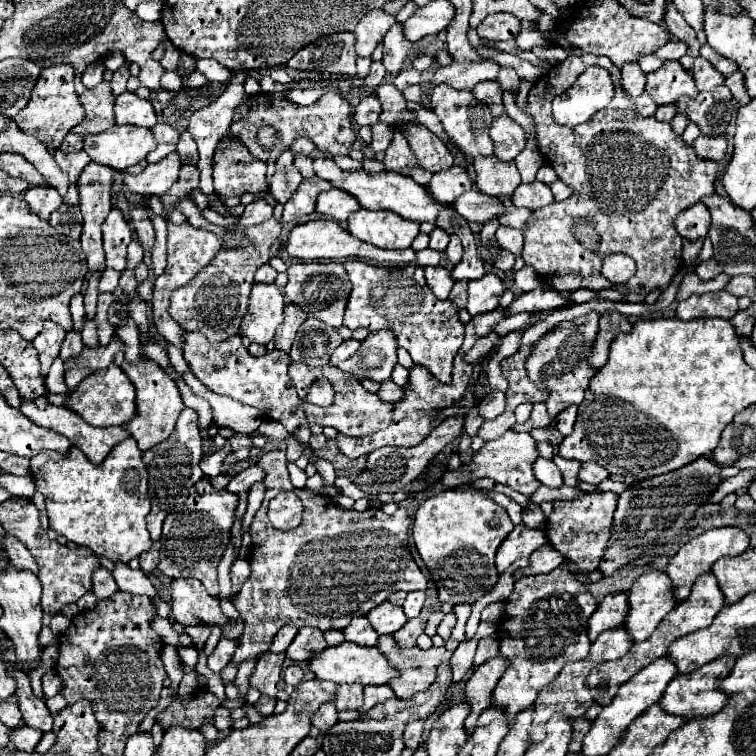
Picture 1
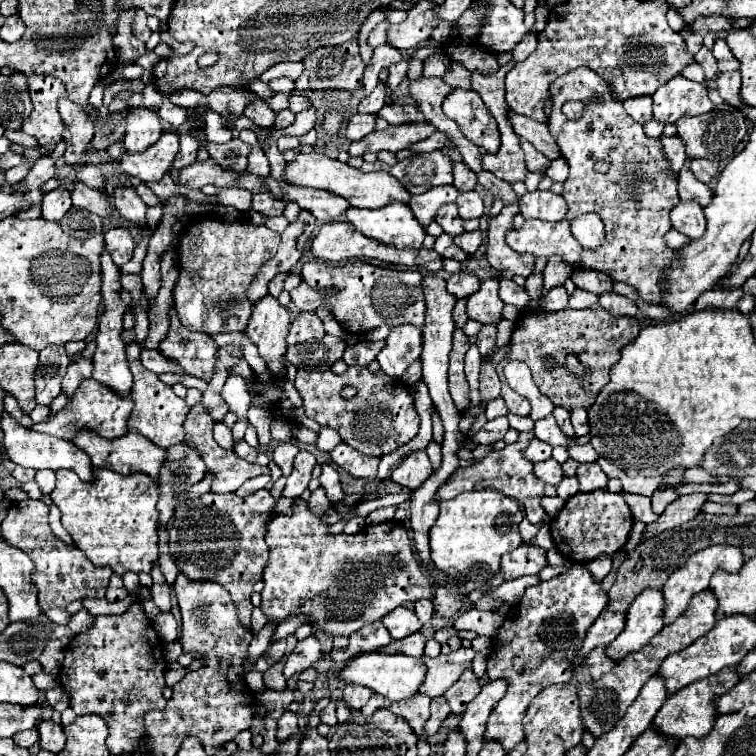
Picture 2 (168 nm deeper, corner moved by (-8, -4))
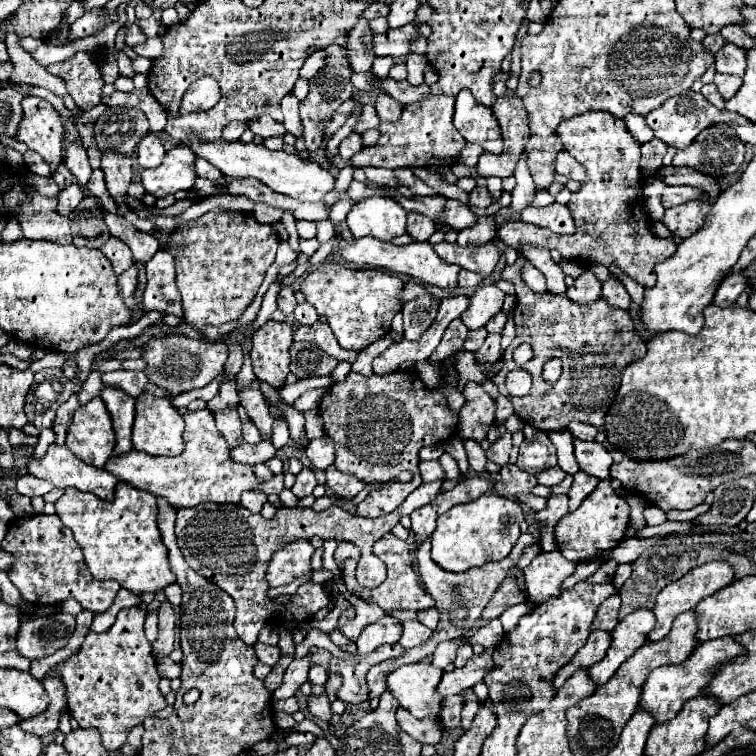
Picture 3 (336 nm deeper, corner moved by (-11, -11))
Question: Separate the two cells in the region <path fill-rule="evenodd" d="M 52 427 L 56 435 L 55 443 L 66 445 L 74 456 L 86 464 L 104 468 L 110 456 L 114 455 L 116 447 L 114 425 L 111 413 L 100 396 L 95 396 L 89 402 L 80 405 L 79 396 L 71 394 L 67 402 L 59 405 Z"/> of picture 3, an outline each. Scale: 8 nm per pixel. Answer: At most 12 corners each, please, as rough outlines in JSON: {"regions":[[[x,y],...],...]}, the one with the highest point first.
{"regions":[[[77,394],[59,405],[52,425],[55,443],[64,445],[79,408]],[[100,396],[79,405],[64,445],[104,468],[114,425]]]}

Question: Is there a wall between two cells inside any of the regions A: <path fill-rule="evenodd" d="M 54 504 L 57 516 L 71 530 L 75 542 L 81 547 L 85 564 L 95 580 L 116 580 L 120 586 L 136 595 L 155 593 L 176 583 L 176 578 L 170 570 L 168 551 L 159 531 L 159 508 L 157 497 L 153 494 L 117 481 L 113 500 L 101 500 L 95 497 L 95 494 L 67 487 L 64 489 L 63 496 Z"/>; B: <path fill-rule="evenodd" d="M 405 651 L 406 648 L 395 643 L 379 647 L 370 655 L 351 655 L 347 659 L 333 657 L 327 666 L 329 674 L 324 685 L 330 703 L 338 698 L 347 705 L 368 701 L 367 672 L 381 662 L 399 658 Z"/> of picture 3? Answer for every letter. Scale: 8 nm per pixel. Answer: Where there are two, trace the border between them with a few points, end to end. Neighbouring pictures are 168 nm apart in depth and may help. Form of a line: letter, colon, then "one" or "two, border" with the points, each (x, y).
A: one
B: two, border (329, 674), (337, 673), (342, 677), (342, 684), (335, 693), (337, 698)

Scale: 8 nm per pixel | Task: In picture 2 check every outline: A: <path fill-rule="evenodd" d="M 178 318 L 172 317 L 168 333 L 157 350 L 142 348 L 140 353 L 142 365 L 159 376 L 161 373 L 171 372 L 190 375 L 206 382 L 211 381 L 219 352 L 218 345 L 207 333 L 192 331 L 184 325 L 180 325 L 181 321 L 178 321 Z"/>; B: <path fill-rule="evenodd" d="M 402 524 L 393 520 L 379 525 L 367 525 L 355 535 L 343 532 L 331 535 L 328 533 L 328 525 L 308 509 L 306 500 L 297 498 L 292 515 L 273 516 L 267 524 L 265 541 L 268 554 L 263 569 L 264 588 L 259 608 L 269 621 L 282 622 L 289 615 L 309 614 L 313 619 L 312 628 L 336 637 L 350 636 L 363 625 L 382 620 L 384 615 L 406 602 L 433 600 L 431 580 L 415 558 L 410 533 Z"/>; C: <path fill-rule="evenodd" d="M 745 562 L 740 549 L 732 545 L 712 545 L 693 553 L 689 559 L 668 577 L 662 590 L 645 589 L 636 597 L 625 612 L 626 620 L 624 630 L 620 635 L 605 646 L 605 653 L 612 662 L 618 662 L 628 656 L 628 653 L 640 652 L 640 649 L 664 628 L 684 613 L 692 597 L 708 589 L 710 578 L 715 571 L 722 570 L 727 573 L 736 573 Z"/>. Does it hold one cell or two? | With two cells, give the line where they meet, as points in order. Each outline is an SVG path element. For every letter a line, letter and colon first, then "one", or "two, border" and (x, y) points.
A: two, border (157, 350), (167, 358), (171, 358), (183, 373)
B: one
C: two, border (661, 590), (663, 597), (663, 622), (665, 624)

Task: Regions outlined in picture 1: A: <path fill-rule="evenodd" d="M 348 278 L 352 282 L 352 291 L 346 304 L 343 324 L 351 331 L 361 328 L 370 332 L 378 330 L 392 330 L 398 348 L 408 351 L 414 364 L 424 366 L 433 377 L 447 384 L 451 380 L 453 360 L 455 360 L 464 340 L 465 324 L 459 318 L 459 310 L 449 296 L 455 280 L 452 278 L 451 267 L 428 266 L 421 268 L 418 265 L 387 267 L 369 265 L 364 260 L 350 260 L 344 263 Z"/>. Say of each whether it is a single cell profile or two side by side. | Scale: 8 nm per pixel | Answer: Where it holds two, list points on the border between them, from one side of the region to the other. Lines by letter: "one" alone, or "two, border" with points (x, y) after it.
A: two, border (424, 268), (424, 278), (427, 287), (439, 298), (448, 298)

